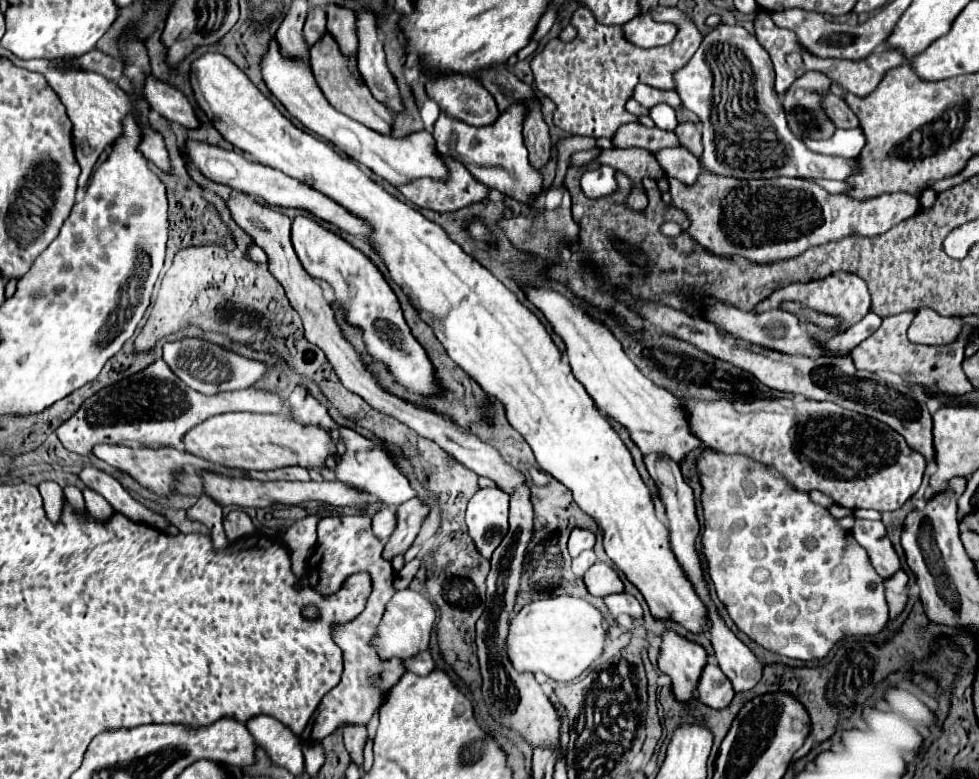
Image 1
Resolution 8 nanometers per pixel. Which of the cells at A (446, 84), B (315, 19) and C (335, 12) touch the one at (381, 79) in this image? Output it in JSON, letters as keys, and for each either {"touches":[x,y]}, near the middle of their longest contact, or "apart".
{"A":"apart","B":"apart","C":{"touches":[355,34]}}

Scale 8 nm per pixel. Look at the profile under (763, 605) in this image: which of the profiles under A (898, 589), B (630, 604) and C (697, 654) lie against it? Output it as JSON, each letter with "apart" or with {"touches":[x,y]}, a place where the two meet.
{"A":{"touches":[885,599]},"B":"apart","C":"apart"}

